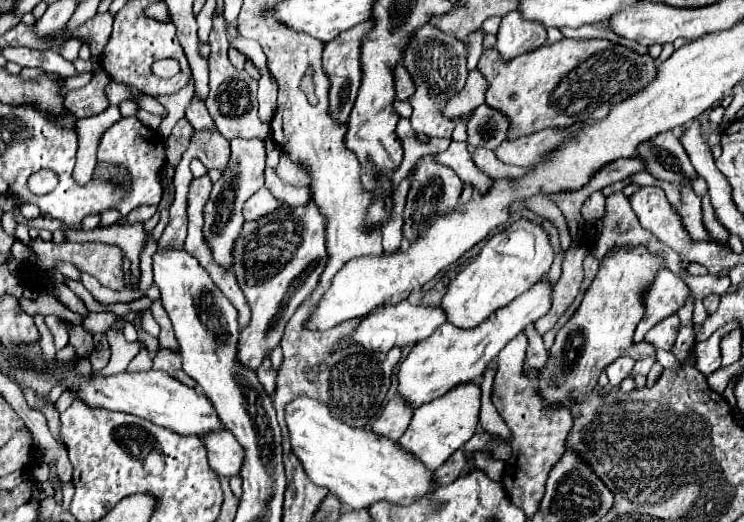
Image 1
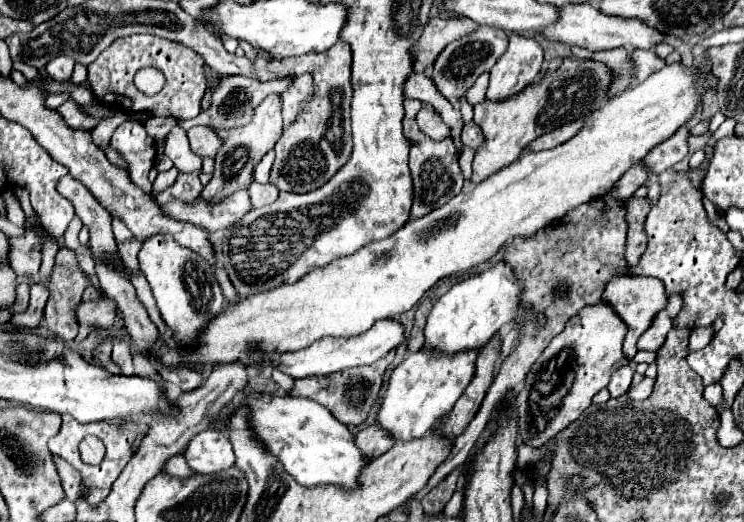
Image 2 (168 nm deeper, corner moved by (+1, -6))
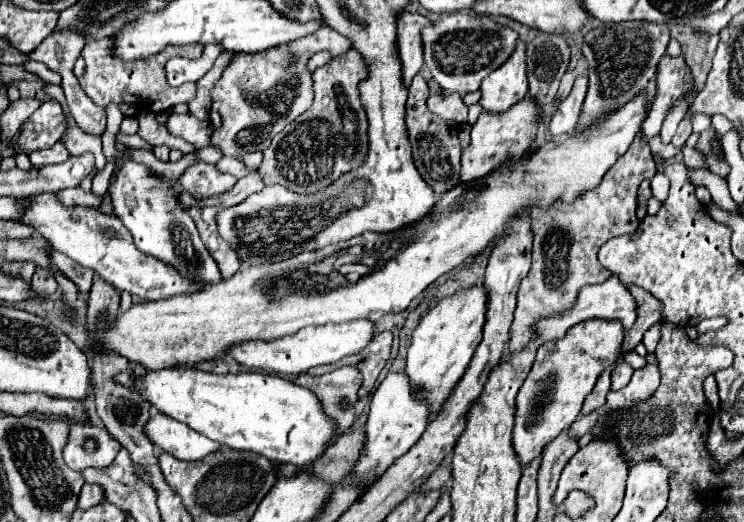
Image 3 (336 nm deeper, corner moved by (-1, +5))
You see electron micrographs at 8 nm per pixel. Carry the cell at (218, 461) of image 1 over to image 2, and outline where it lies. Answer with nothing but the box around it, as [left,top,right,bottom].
[184,430,234,474]

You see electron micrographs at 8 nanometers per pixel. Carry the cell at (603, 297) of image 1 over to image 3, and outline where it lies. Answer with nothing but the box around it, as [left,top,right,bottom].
[512,321,622,465]

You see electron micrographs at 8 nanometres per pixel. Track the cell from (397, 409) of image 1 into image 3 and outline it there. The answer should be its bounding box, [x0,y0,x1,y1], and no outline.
[314,429,364,483]

